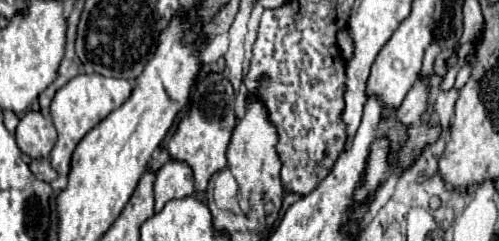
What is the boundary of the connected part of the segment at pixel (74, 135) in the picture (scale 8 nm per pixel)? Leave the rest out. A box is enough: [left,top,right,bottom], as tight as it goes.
[50,74,132,176]

